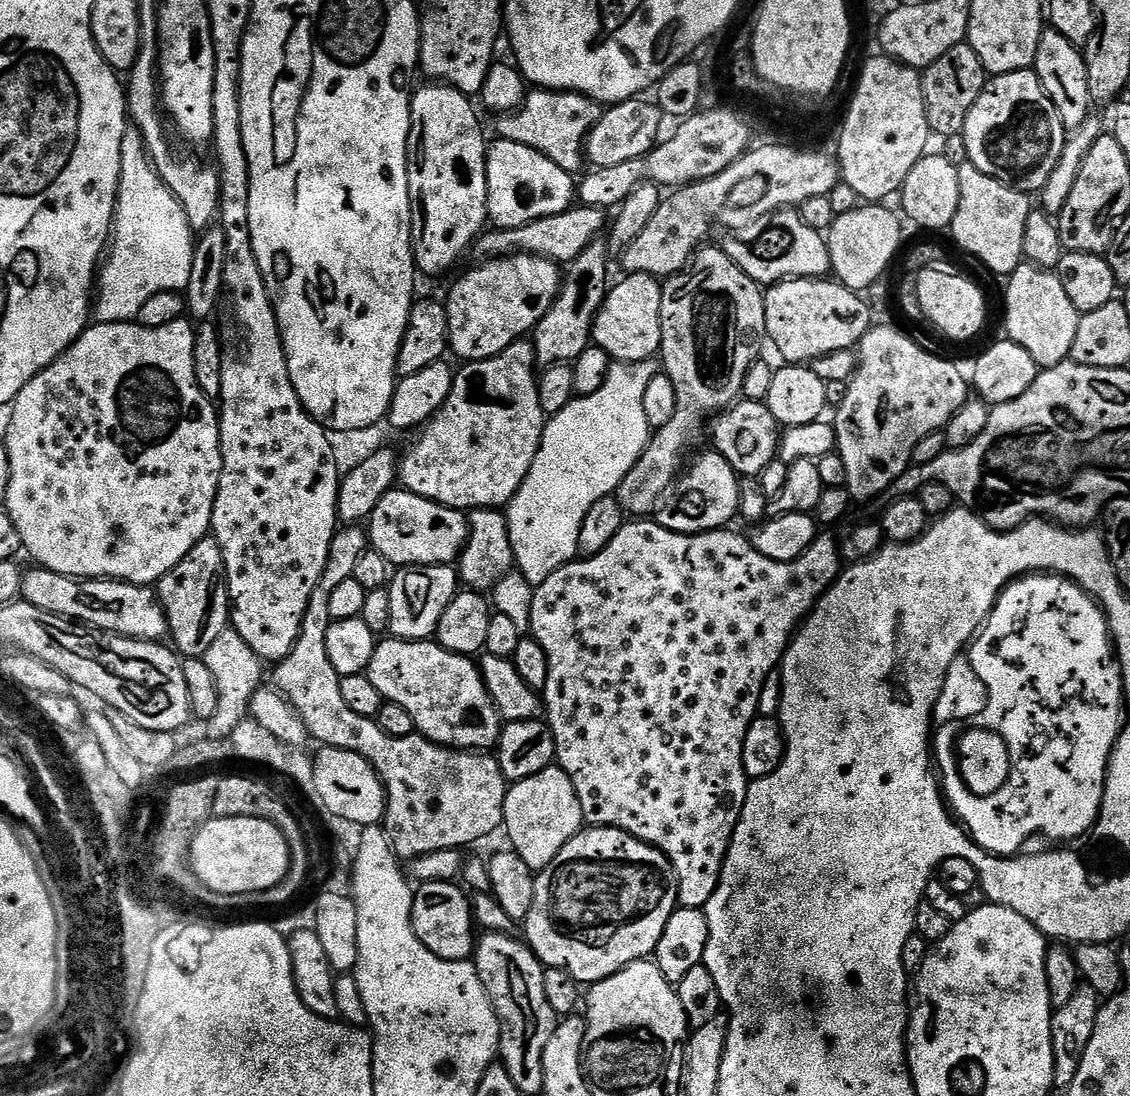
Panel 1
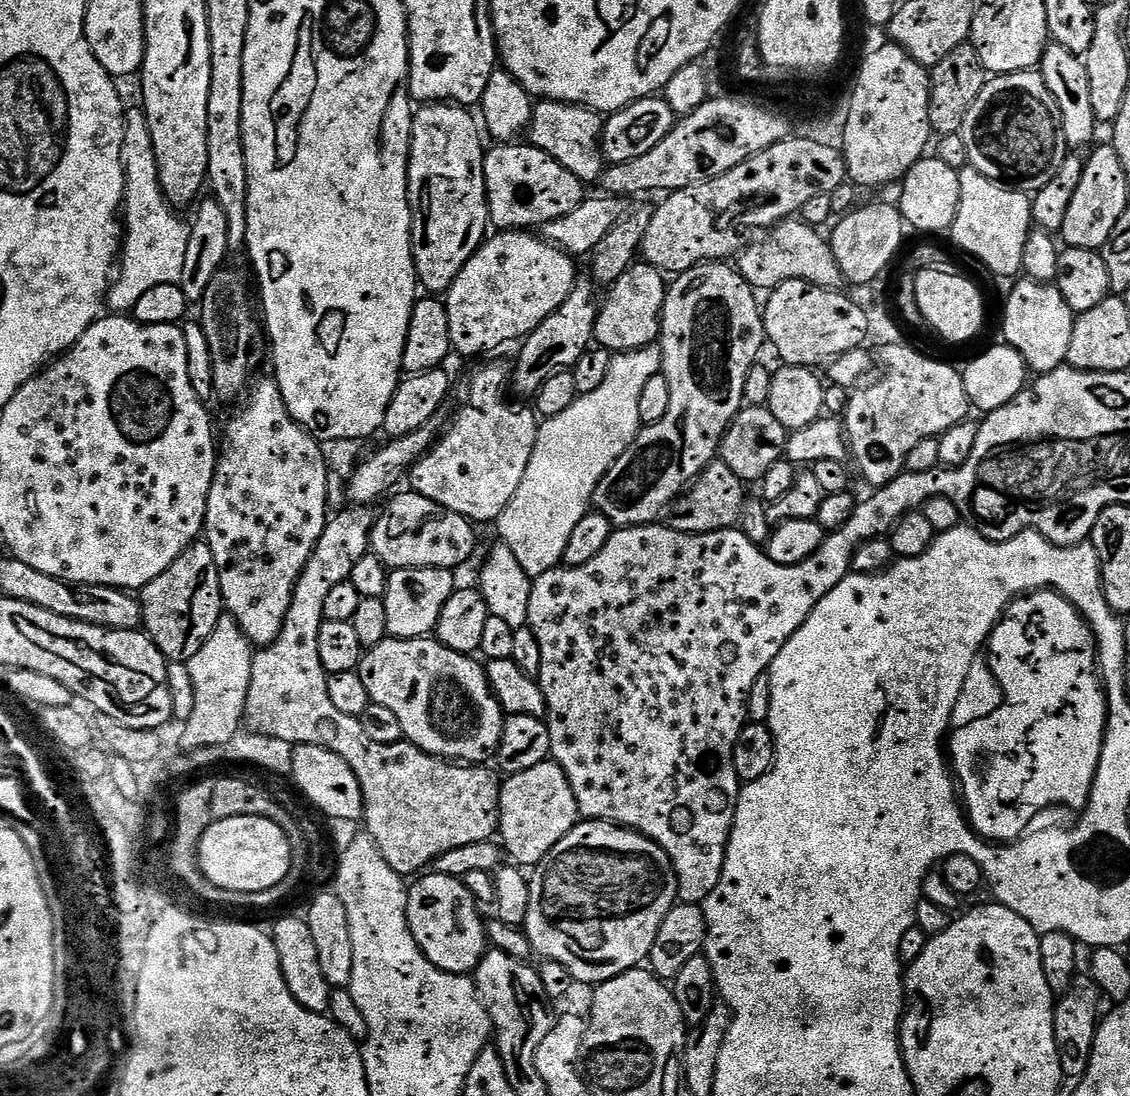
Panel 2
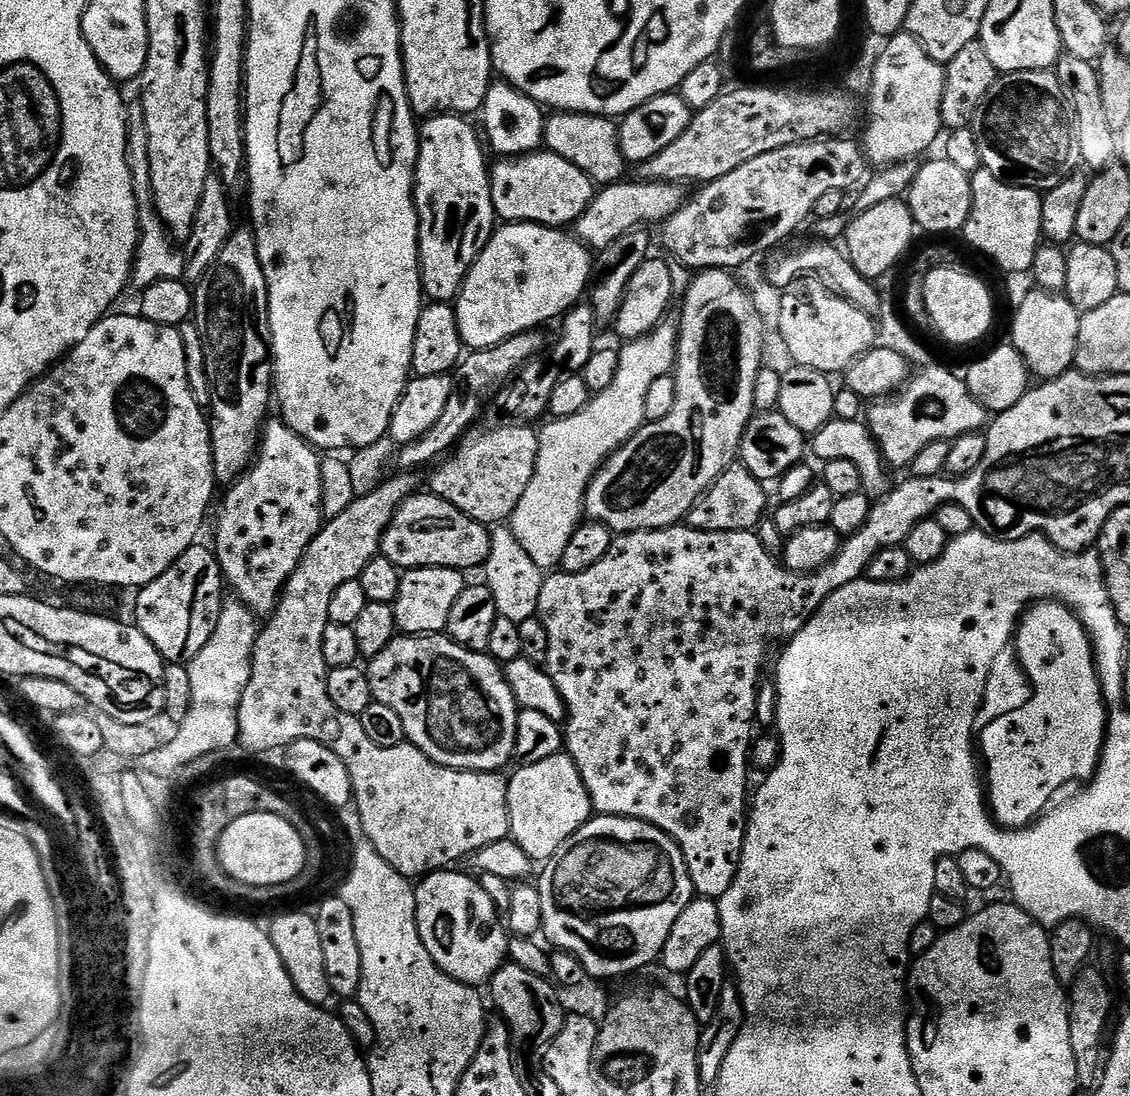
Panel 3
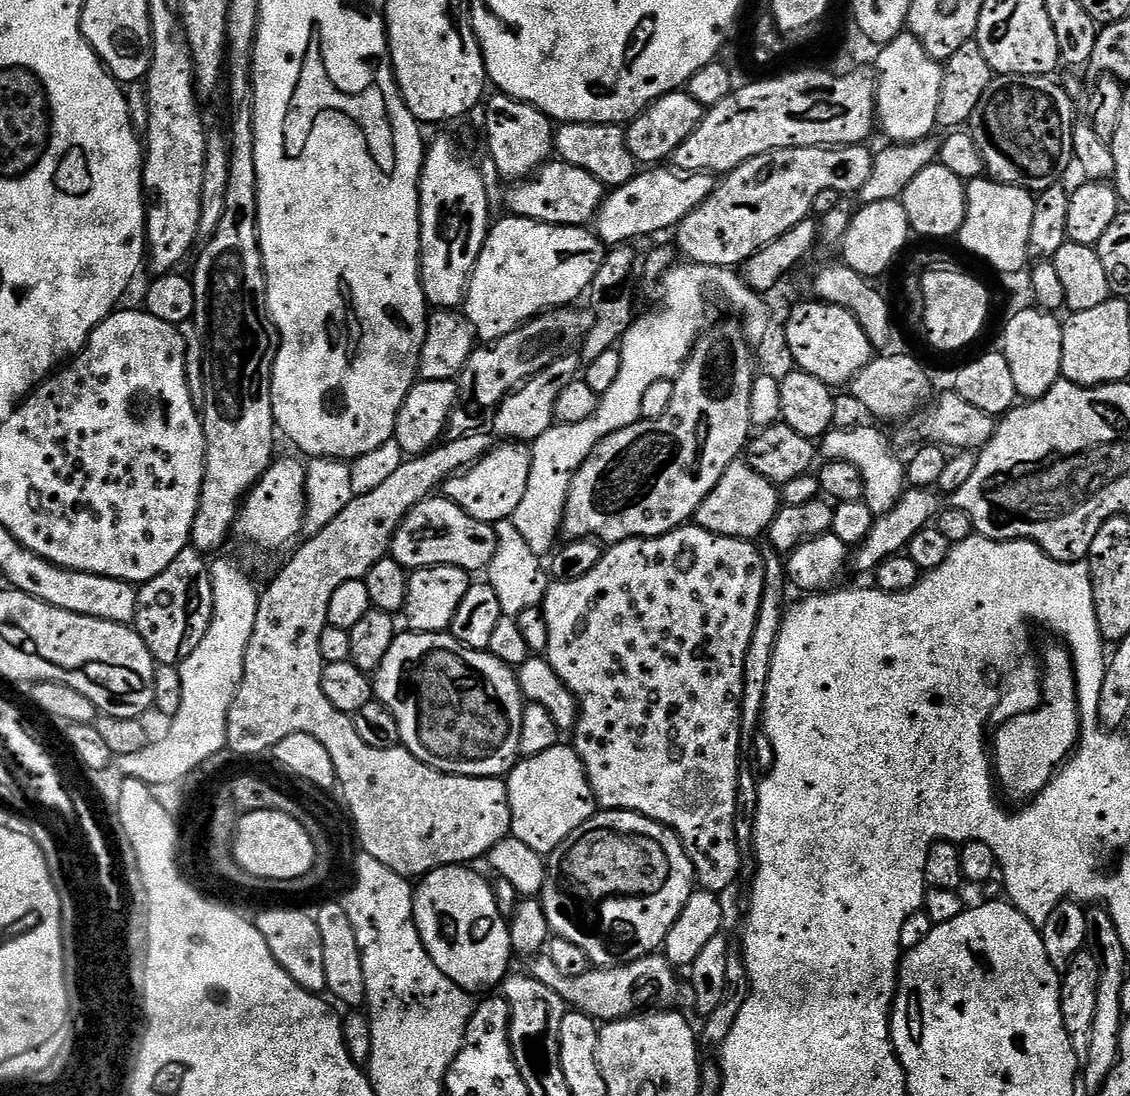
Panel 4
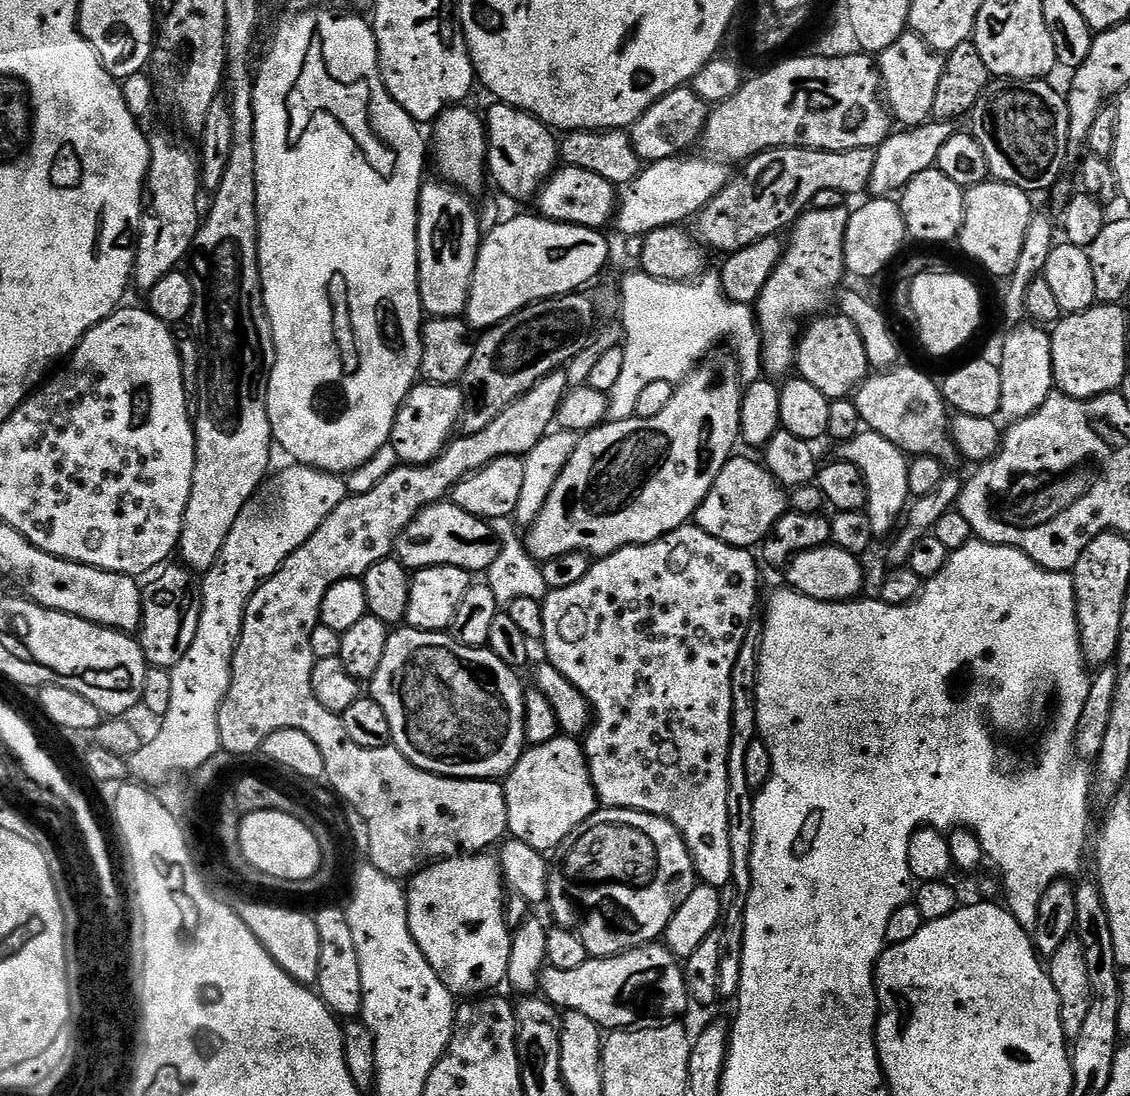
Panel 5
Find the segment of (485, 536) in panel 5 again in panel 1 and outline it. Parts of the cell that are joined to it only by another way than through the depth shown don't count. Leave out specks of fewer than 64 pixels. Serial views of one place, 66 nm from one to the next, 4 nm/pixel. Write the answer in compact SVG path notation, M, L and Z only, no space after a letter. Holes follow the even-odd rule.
M393 490L374 506L366 524L366 535L371 547L386 557L389 565L451 565L468 540L468 522L463 511L447 508L413 492Z

